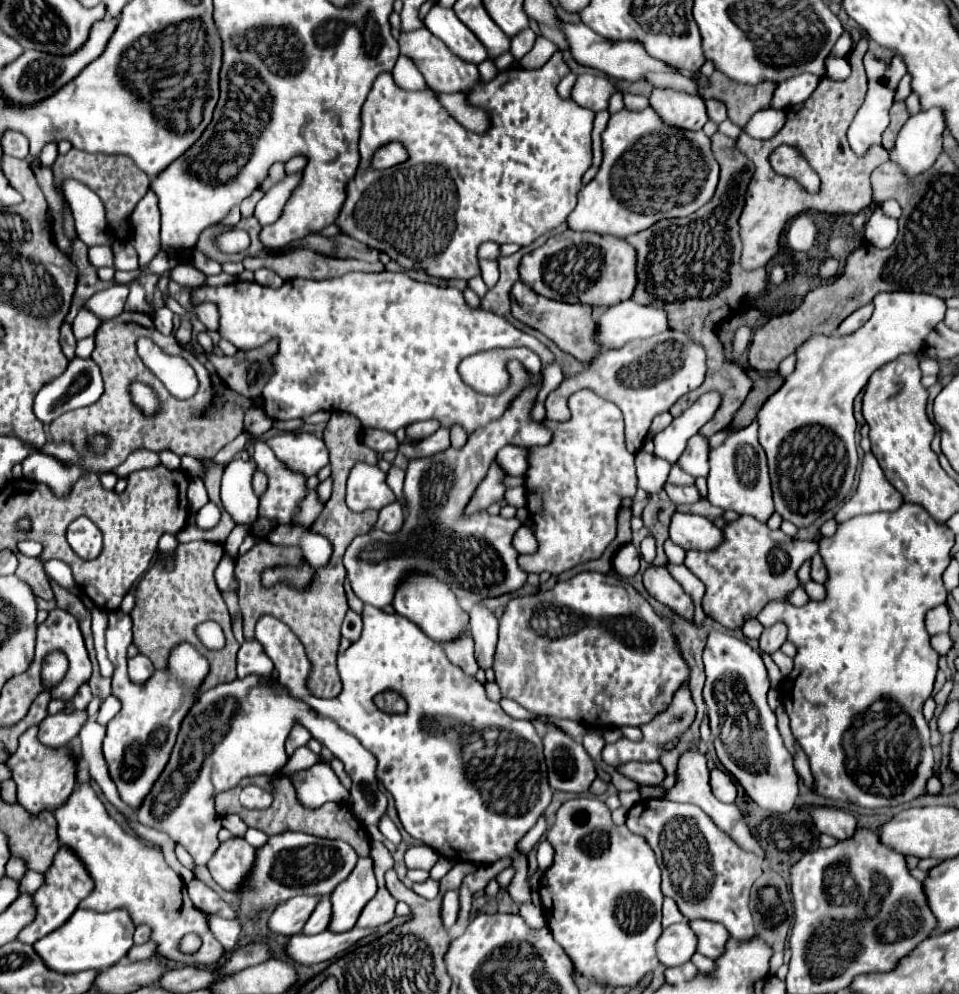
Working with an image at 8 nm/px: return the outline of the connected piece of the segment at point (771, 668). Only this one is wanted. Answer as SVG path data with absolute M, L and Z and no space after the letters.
M763 653L762 659L768 670L768 675L771 682L771 688L778 688L782 683L782 681L784 680L784 676L782 675L780 669L774 663L770 655Z

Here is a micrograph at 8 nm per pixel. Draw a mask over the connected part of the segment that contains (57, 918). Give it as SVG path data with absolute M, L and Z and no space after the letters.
M60 847L60 851L56 853L56 859L52 863L52 867L48 869L46 873L46 883L34 893L34 901L36 901L36 907L38 907L38 915L34 919L34 923L30 923L28 927L24 927L18 935L20 941L32 945L36 943L38 939L42 939L44 935L52 933L54 929L62 927L70 915L78 909L78 903L90 893L90 889L94 887L86 867L80 863L80 859L76 859L76 855L72 851L68 851L66 847Z

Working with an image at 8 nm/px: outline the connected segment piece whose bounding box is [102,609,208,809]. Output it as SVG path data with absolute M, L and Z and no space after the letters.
M120 609L108 611L106 649L114 665L112 693L122 701L120 713L106 725L106 737L102 741L102 755L108 765L108 773L118 787L120 799L132 809L140 807L144 795L152 789L152 783L166 767L176 735L188 711L198 701L196 691L208 675L208 659L190 643L180 643L170 651L168 667L154 671L146 683L132 683L127 673L127 651L132 645L132 619Z

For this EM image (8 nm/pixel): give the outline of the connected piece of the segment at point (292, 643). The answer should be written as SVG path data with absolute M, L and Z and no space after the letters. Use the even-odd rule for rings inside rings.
M364 605L362 621L364 629L360 639L340 653L340 677L344 689L336 699L320 699L308 691L306 681L312 671L312 663L304 645L288 625L272 615L262 615L256 623L256 639L272 659L278 681L288 687L292 695L304 699L312 709L322 711L322 715L336 719L340 727L356 735L358 741L378 759L376 777L386 791L392 793L398 817L414 839L452 861L490 865L502 857L514 857L516 875L508 887L508 893L516 903L530 903L532 897L526 883L528 863L524 855L518 855L516 843L536 825L552 801L552 789L548 785L542 755L542 739L538 737L534 725L530 721L520 721L506 715L500 703L486 697L484 685L476 681L476 677L470 677L452 665L442 647L428 639L412 621L396 613L386 615L384 611L368 605ZM386 689L396 691L408 703L406 713L390 715L382 713L374 705L374 697Z

